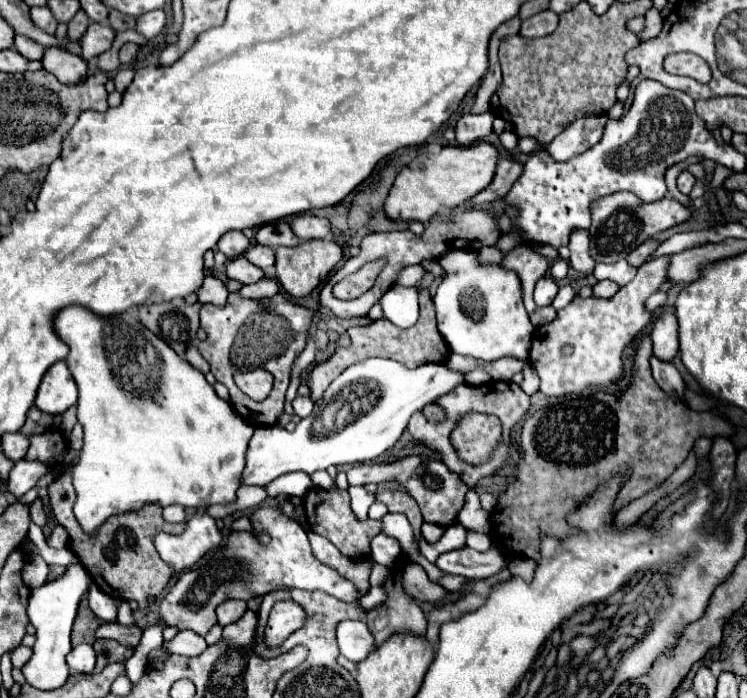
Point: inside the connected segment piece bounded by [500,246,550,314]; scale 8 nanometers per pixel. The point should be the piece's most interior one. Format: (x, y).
(530, 265)

